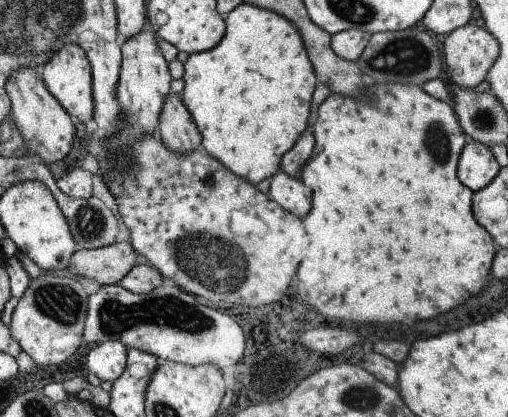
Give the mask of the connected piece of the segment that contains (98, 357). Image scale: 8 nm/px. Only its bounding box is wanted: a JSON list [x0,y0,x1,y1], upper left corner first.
[86,340,127,381]

